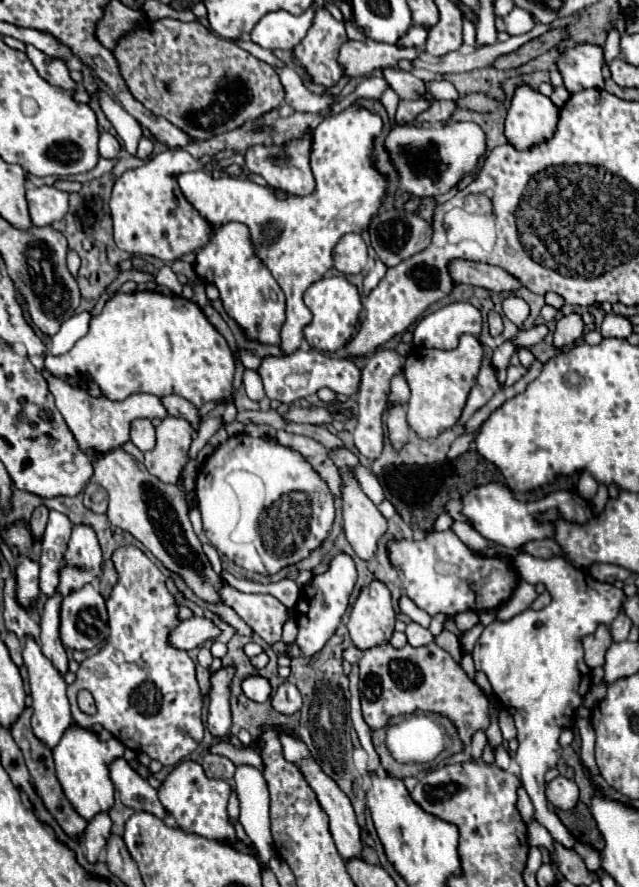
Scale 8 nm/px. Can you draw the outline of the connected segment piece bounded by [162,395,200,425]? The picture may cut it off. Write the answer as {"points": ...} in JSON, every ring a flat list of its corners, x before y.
{"points":[[168,395,168,397,162,399,162,403,164,403,168,415,172,415,172,417,182,417,182,419,186,419,186,421,190,421,190,423,196,423,196,425,200,423,198,407,196,407,196,405,190,405,190,401,186,401,186,399,178,397,178,395]]}

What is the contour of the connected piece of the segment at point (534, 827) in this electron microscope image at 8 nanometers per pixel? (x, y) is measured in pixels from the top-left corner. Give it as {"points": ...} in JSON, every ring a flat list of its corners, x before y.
{"points":[[532,821,532,823,528,825,528,841,530,841,530,845,534,845,534,847,546,847,546,849,552,853,552,843,554,843,554,839,550,837,550,833,548,833,546,827,538,825,538,821]]}

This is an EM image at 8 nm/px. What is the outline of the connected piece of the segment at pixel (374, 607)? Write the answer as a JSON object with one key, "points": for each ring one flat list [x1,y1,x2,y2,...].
{"points":[[372,581,360,591,356,603,352,605,348,635,358,649,366,651,392,639,394,621,396,613,388,587,382,581]]}

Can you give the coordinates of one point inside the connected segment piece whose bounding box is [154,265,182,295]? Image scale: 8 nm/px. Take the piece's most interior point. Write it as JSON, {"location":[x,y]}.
{"location":[165,276]}

